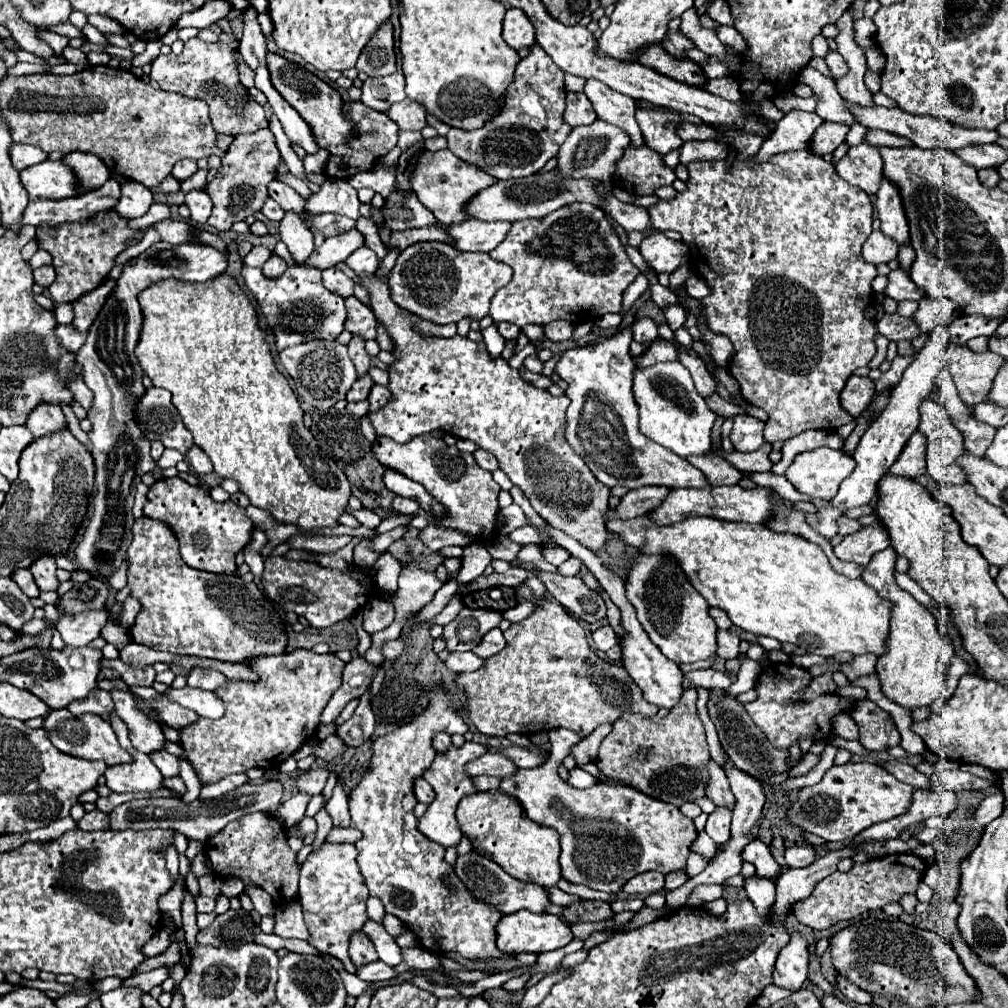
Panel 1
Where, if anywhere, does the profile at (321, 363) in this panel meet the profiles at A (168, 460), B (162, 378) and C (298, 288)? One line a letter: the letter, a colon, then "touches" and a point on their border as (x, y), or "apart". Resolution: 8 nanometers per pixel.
A: apart
B: touches (295, 391)
C: touches (307, 341)

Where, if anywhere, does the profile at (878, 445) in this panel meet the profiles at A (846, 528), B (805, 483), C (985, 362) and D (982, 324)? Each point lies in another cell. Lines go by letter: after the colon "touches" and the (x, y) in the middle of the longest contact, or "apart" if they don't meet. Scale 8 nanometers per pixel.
A: touches (837, 523)
B: touches (844, 478)
C: touches (945, 350)
D: touches (948, 333)

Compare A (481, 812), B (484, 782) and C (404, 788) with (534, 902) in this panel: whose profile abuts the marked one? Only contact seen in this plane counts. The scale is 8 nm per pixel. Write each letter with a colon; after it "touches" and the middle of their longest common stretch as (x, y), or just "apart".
A: touches (508, 872)
B: apart
C: touches (473, 895)

